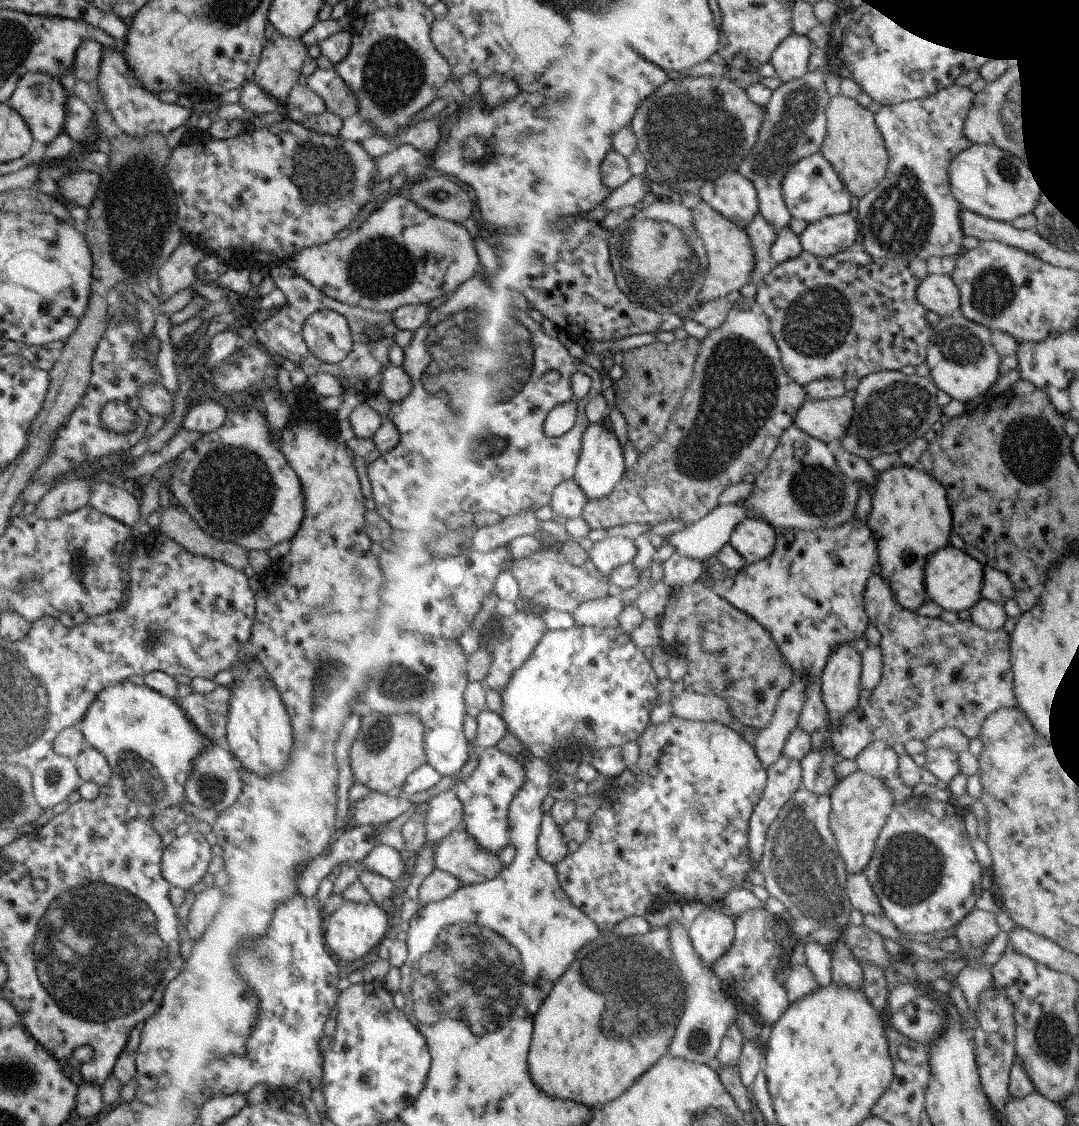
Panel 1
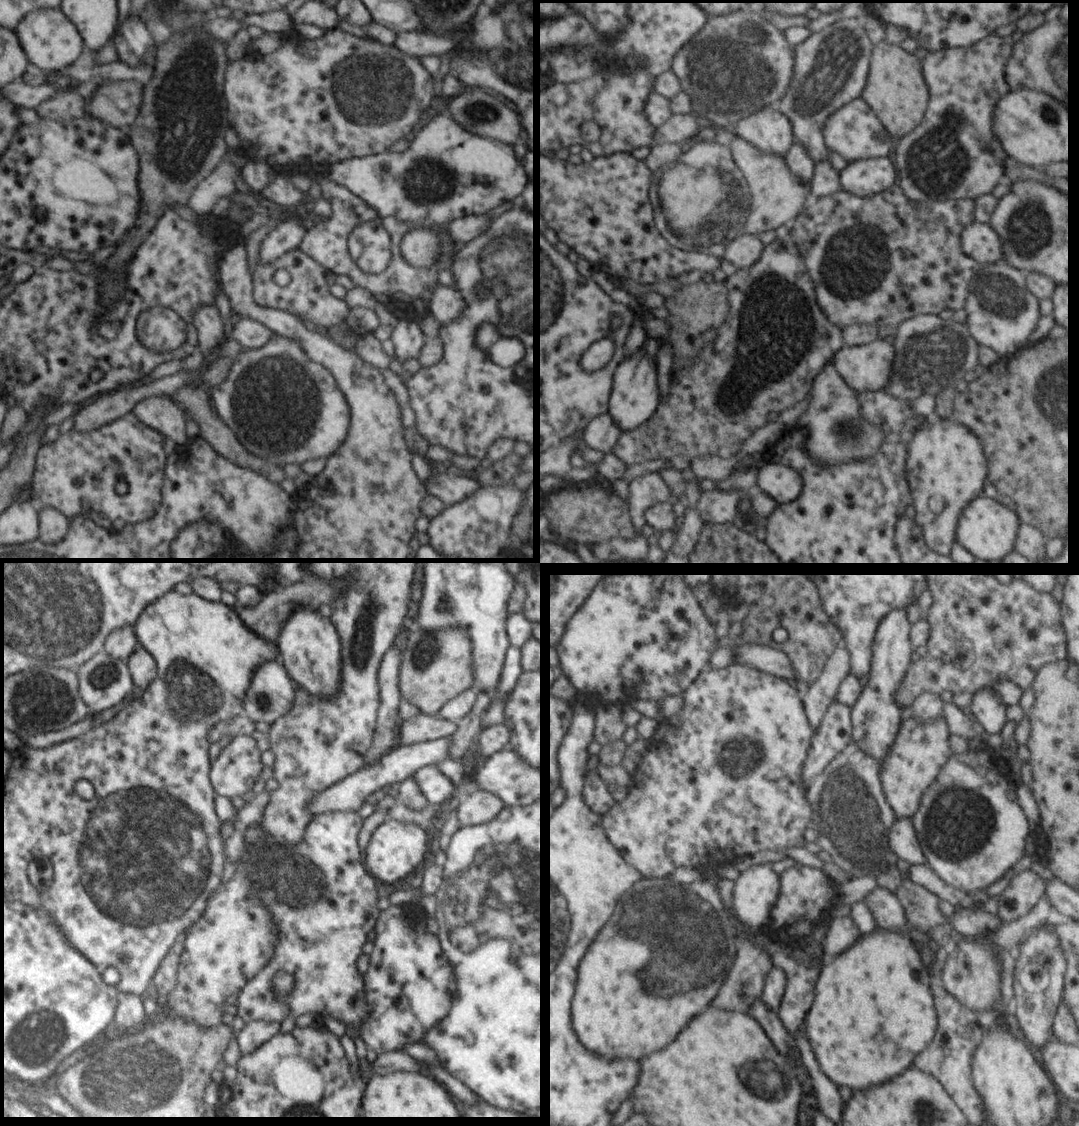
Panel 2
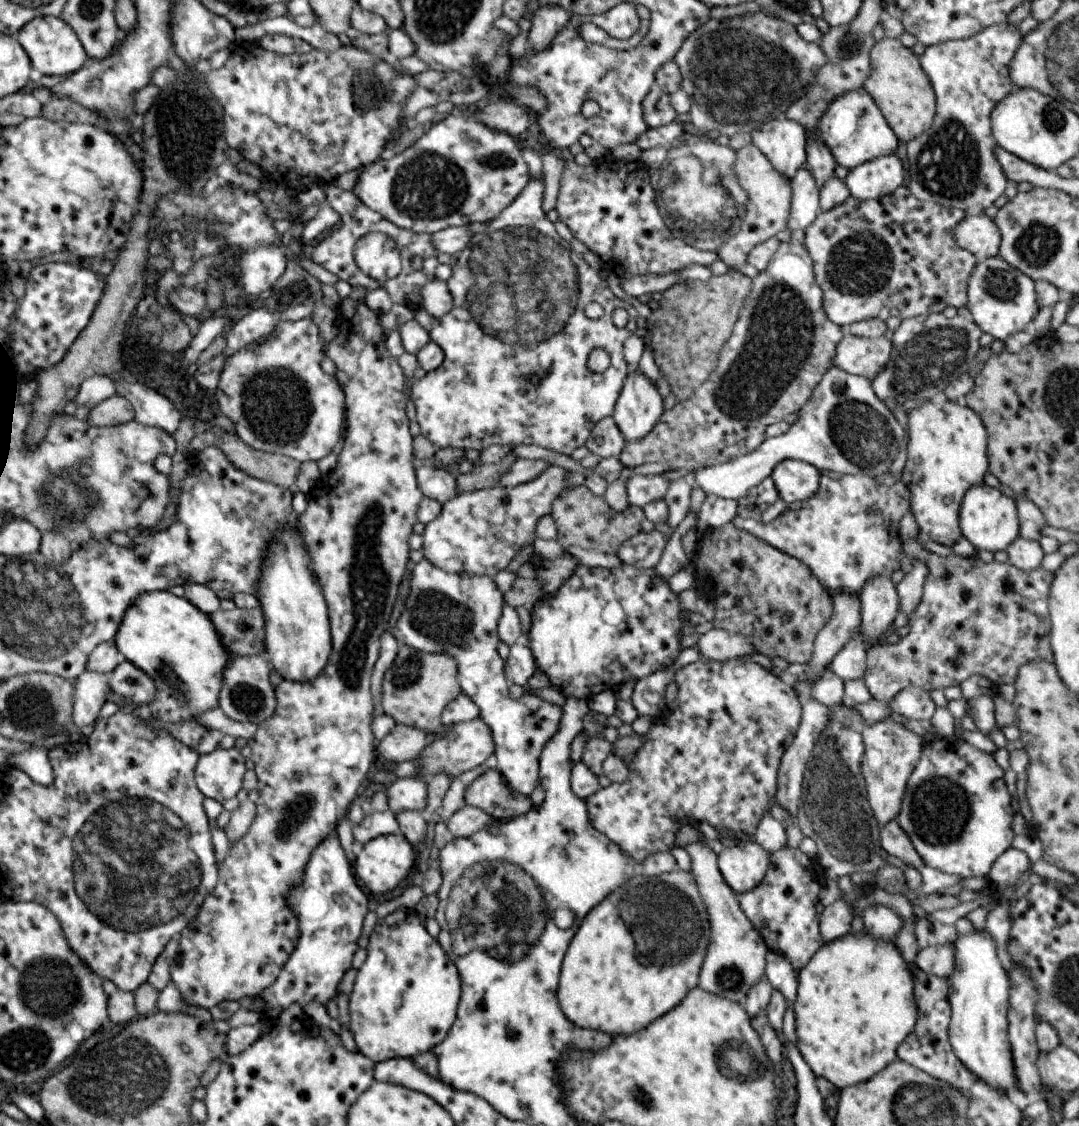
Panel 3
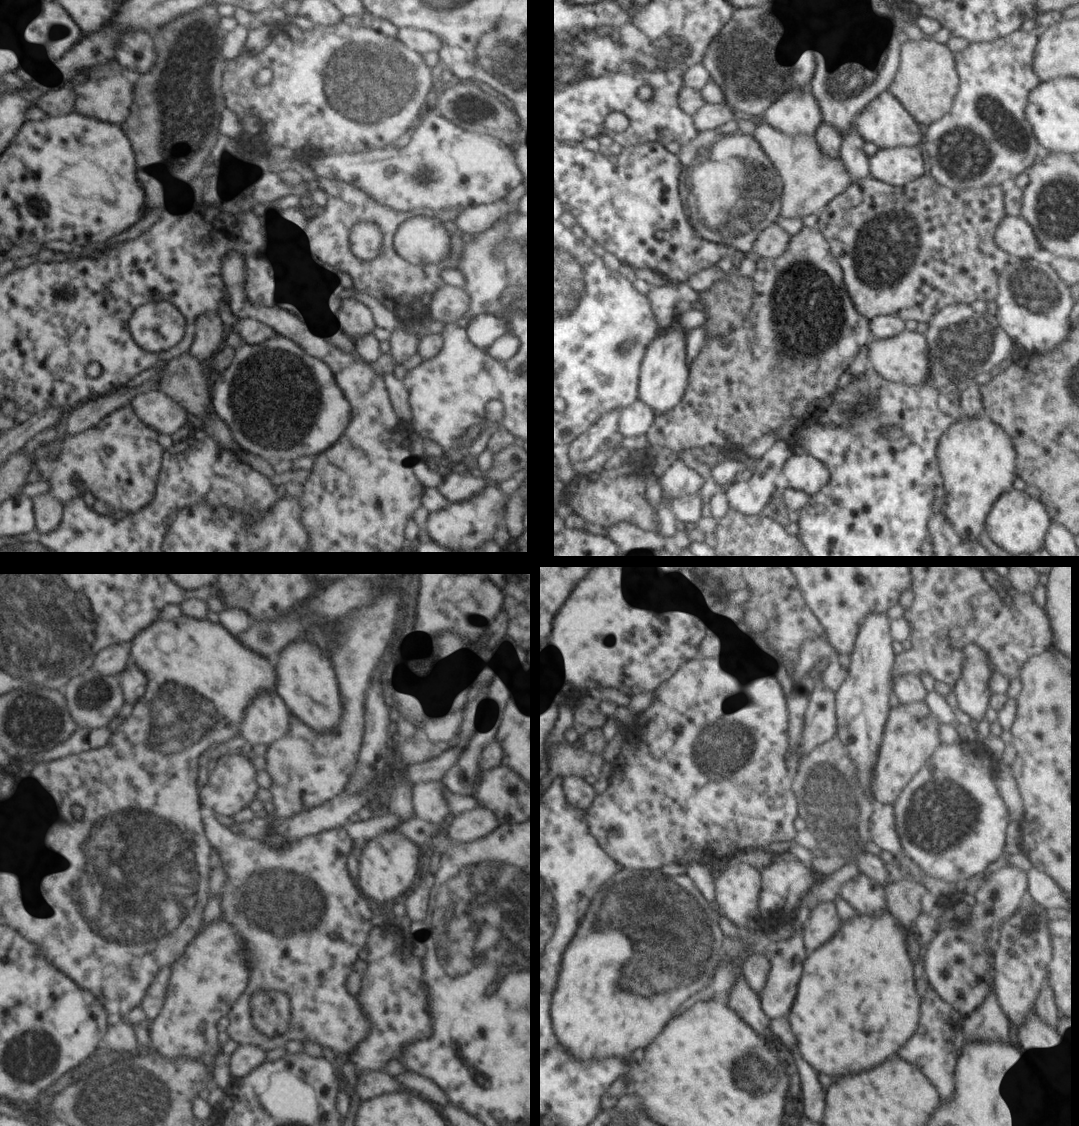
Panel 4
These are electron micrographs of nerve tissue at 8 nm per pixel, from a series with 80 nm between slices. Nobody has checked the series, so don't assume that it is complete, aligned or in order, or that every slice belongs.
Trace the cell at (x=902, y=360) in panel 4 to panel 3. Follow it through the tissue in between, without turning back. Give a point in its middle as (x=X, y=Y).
(x=864, y=357)

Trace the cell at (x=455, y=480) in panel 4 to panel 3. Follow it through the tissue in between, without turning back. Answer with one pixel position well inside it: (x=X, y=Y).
(x=436, y=483)

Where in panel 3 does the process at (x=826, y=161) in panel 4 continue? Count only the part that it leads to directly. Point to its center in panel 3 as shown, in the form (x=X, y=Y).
(x=769, y=195)

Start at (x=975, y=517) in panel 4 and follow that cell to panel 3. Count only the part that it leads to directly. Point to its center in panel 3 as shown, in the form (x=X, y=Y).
(x=947, y=447)

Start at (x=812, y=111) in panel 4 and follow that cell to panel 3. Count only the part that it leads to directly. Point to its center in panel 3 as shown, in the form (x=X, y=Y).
(x=785, y=142)

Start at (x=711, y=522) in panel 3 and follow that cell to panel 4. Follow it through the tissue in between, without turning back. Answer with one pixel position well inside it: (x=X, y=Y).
(x=750, y=498)

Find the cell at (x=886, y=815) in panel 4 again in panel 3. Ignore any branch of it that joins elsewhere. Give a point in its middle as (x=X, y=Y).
(x=894, y=840)

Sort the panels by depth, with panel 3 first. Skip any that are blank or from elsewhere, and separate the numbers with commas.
3, 1, 2, 4

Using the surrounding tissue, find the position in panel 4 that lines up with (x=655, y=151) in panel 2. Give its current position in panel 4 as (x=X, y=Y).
(x=681, y=142)

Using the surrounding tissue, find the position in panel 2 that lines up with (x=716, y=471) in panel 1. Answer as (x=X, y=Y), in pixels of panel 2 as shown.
(x=747, y=412)

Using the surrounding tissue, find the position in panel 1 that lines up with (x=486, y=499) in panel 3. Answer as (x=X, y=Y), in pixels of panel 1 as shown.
(x=445, y=566)

